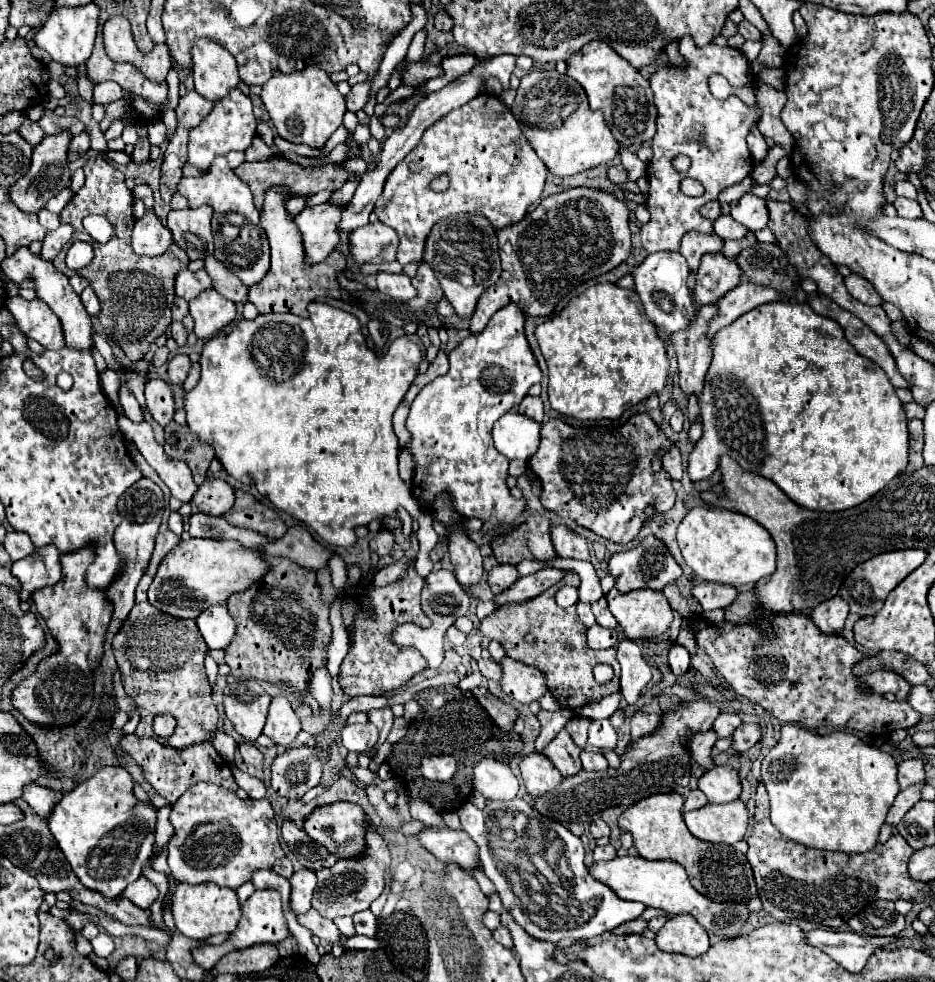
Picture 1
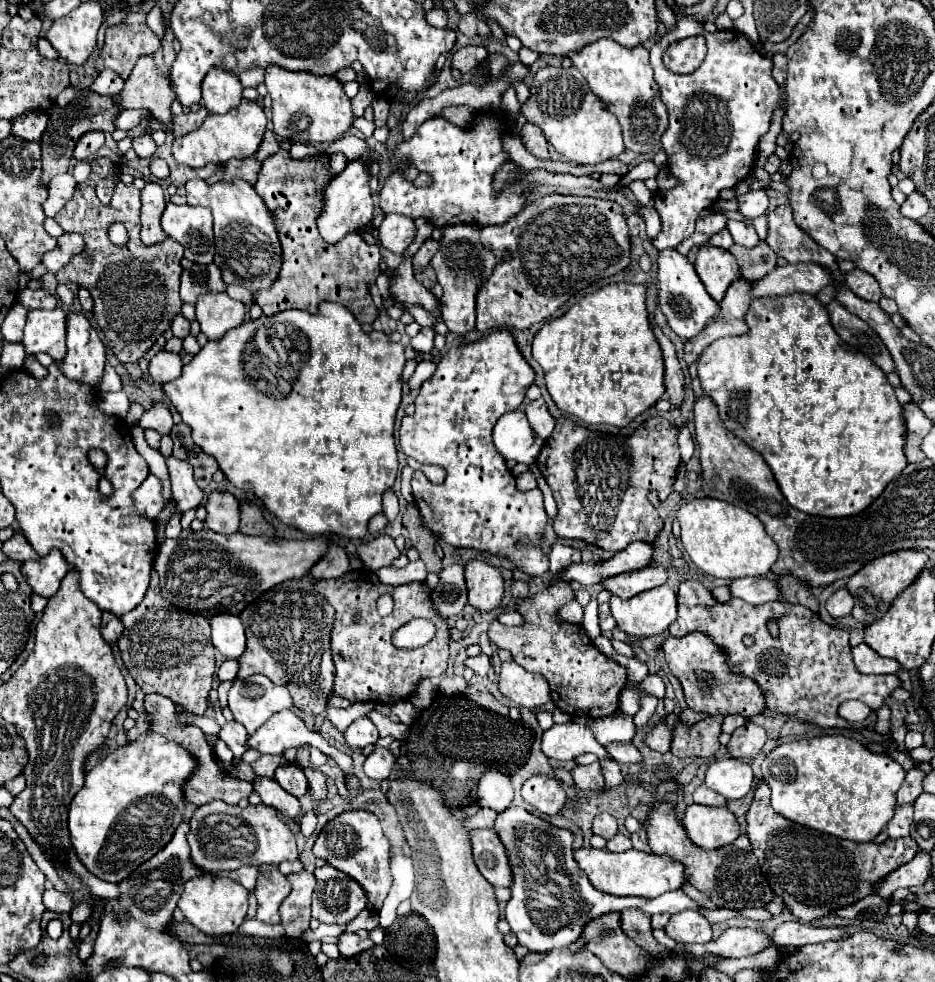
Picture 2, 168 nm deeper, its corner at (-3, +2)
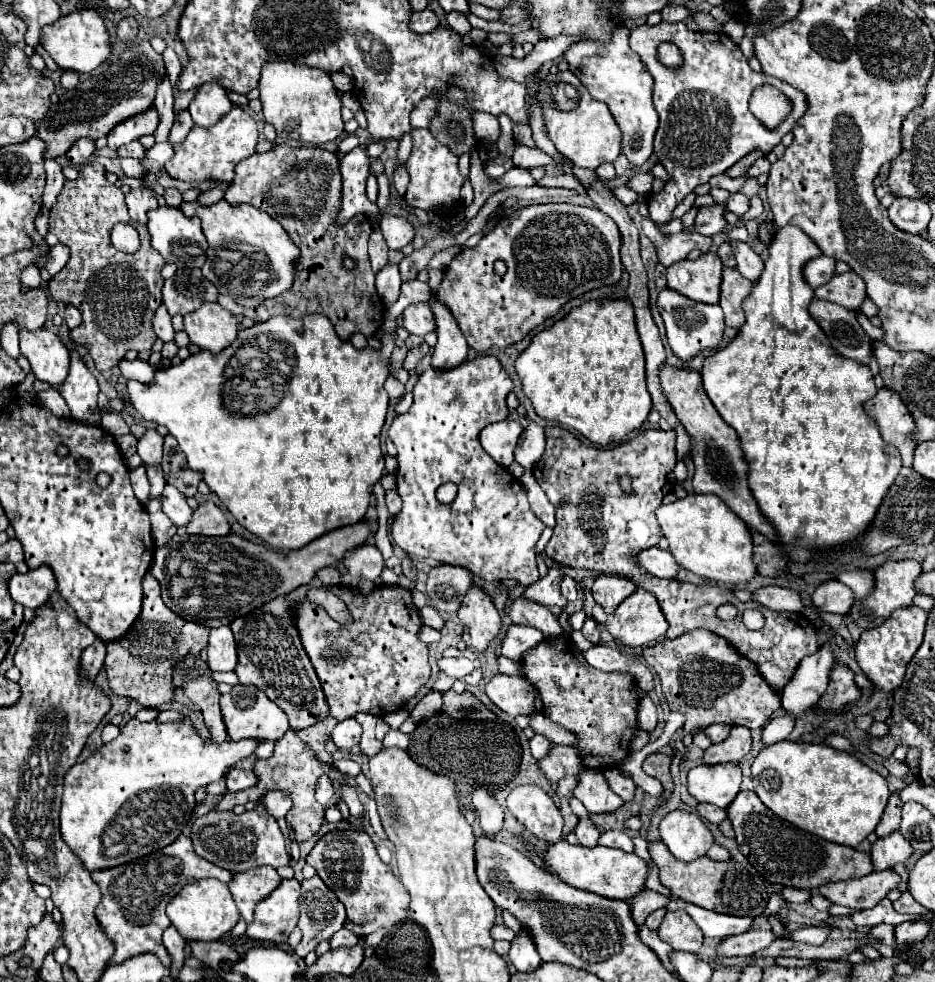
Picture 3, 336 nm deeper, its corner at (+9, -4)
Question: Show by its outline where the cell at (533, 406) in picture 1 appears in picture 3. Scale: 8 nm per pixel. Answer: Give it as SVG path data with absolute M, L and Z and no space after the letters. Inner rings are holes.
M527 420L527 428L523 430L517 450L515 450L515 460L523 468L531 468L541 458L543 450L545 450L543 428L539 424L535 424L533 420Z

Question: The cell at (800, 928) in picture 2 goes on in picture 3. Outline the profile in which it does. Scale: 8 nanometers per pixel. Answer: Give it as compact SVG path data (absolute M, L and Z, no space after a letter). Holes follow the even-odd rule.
M749 930L747 934L739 934L723 940L717 948L717 956L751 956L767 948L777 938L779 936L773 930Z

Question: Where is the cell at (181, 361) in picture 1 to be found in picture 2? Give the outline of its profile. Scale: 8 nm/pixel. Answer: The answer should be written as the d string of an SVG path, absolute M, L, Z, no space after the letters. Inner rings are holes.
M161 350L149 362L149 376L159 384L171 382L181 374L181 368L183 368L183 362L181 362L179 354Z

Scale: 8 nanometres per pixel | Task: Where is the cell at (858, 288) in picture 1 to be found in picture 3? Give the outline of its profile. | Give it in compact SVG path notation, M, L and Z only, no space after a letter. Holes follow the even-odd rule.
M855 272L835 274L827 284L815 288L815 296L819 300L835 302L849 310L859 310L865 300L865 282Z

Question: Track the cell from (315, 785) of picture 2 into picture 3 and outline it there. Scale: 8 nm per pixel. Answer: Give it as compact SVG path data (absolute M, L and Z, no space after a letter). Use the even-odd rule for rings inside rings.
M289 730L283 738L279 738L275 742L275 752L271 758L267 760L257 760L255 764L255 774L259 776L259 784L253 786L253 788L247 788L243 792L227 792L223 794L223 798L215 804L215 810L233 810L233 806L237 804L247 804L249 800L259 800L259 796L263 796L265 792L269 790L275 790L275 788L281 788L281 790L287 790L293 798L293 808L291 808L291 814L289 814L289 824L293 826L295 834L297 834L297 842L303 842L303 840L309 840L321 826L323 822L323 816L325 816L325 806L321 806L317 800L315 800L315 788L317 788L317 780L321 774L327 774L331 778L343 778L341 772L333 770L329 764L321 764L315 760L313 752L307 748L307 744L303 744L299 740L299 736Z

